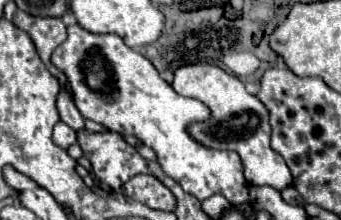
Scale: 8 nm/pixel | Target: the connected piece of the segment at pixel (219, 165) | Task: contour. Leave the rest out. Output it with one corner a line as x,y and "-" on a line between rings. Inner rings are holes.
71,24
67,26
67,40
55,48
51,62
67,76
75,106
79,108
83,118
91,118
103,124
105,128
115,130
123,136
135,134
145,146
157,152
163,172
171,176
175,182
179,182
187,194
193,194
195,198
199,198
199,201
214,194
221,194
231,204
249,202
250,184
243,178
239,156
227,150
209,150
187,134
187,124
209,118
209,108
195,98
179,96
165,80
159,78
159,72
155,70
155,66
145,56
141,56
137,50
125,46
125,42
117,34
93,34
81,28
79,24

